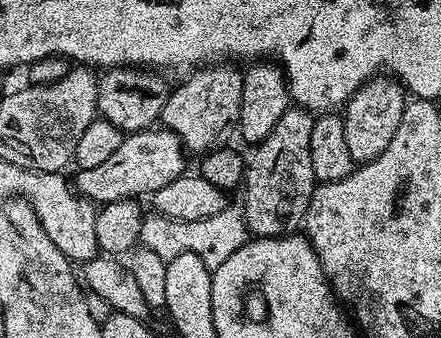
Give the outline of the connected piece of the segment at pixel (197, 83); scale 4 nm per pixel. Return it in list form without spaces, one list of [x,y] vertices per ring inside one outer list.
[[[217,61],[205,66],[196,68],[187,76],[185,83],[180,83],[171,88],[166,105],[162,109],[159,122],[167,130],[173,131],[184,144],[185,152],[205,153],[218,150],[220,147],[227,147],[233,141],[238,131],[238,113],[242,109],[242,81],[243,74],[235,71],[233,64],[228,61]]]

